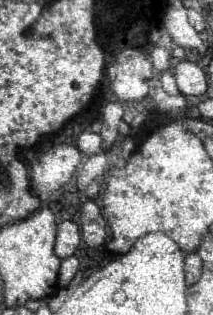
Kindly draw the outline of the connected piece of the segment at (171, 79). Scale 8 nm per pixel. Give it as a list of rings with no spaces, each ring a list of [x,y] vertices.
[[[166,69],[166,71],[160,73],[160,85],[162,85],[164,91],[168,91],[168,93],[178,93],[178,89],[176,89],[176,77],[174,77],[172,69]]]

